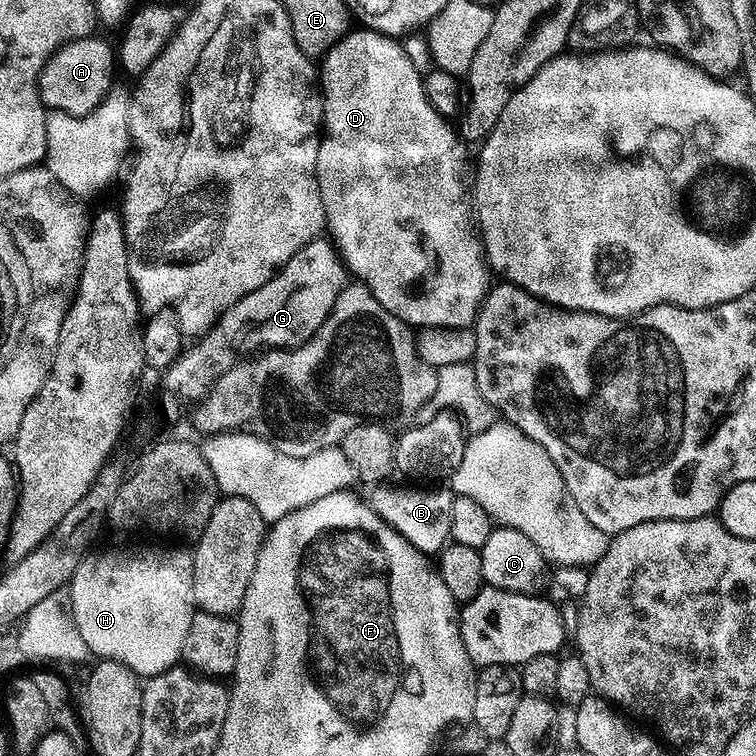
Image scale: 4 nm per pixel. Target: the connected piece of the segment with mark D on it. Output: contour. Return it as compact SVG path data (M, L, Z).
M371 30L349 31L347 36L341 36L336 41L333 48L329 48L322 57L322 63L318 68L318 83L320 91L324 98L324 123L322 125L322 135L320 137L320 149L318 150L318 166L316 167L316 177L318 178L318 186L320 187L320 197L322 198L322 206L324 207L324 223L326 225L327 235L330 237L335 249L340 254L341 261L349 273L359 283L364 284L374 294L374 298L378 298L378 302L382 302L382 306L386 306L386 310L390 310L390 314L394 314L399 320L404 321L409 326L415 326L417 329L422 328L467 328L476 319L476 315L480 313L480 303L487 296L490 287L490 269L488 267L488 257L484 253L484 241L478 231L477 221L474 219L474 204L470 199L470 164L468 168L468 148L469 145L462 139L459 131L450 125L449 117L444 116L439 110L428 101L426 90L424 89L424 76L422 72L416 69L414 61L408 57L408 52L403 48L399 39L384 36L381 32L373 32Z

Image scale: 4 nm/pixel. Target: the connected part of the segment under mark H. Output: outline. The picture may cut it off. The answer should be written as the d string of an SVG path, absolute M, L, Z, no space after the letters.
M100 552L97 556L85 556L70 581L70 603L78 634L82 634L82 642L86 642L89 653L100 660L118 662L140 678L157 676L177 667L194 611L189 564L187 555L167 556L164 552L157 556L152 552L145 556L127 556L124 552Z

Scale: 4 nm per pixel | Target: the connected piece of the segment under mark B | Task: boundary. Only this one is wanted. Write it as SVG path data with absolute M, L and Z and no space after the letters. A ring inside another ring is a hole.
M381 482L371 489L370 503L379 516L398 530L419 552L439 554L450 540L450 514L457 495L448 486L412 486L403 488L393 482Z

